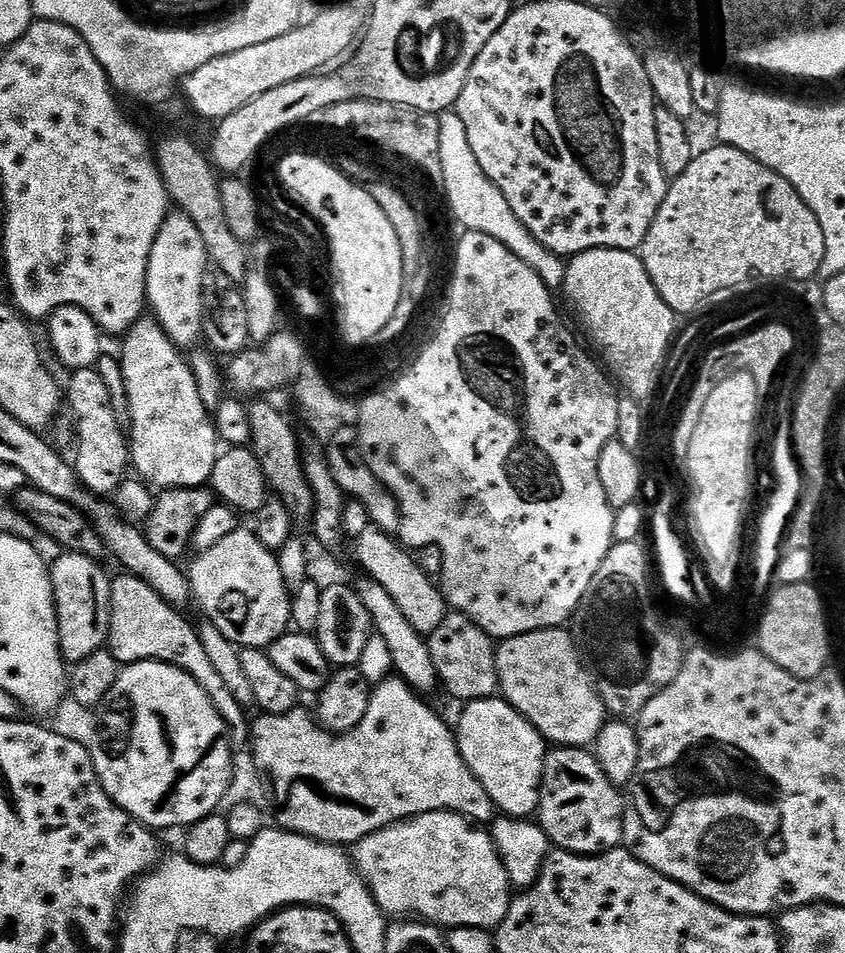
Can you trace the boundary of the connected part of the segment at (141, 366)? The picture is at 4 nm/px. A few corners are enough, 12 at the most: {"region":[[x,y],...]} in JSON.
{"region":[[152,318],[122,337],[130,464],[202,488],[222,451],[192,365]]}

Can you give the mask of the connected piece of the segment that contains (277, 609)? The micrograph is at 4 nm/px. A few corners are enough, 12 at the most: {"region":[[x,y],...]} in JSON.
{"region":[[238,530],[187,569],[207,623],[240,648],[289,631],[277,553]]}

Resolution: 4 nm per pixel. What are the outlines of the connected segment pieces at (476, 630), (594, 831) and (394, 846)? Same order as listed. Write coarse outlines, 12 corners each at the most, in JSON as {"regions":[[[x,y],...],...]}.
{"regions":[[[452,610],[427,633],[459,702],[496,696],[497,641]],[[549,747],[540,829],[557,849],[621,847],[626,800],[588,748]],[[457,812],[351,849],[388,918],[495,930],[513,889]]]}

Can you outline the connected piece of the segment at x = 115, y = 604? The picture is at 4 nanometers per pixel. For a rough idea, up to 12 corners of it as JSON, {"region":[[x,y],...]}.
{"region":[[136,576],[112,580],[107,649],[122,665],[181,668],[250,744],[249,713],[214,670],[199,631]]}

